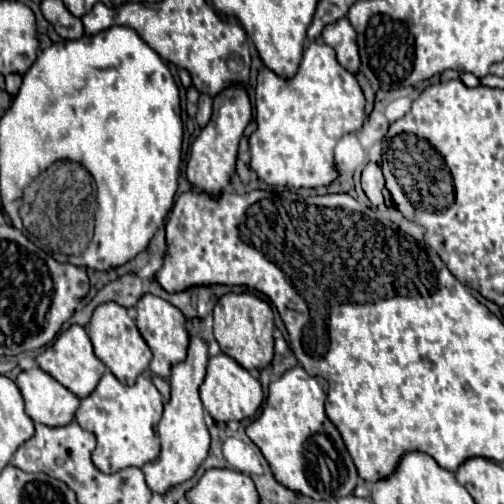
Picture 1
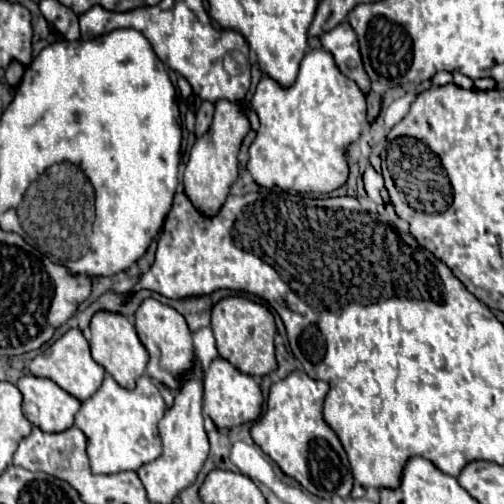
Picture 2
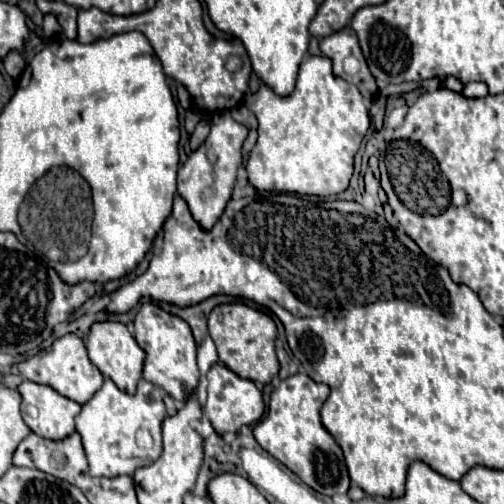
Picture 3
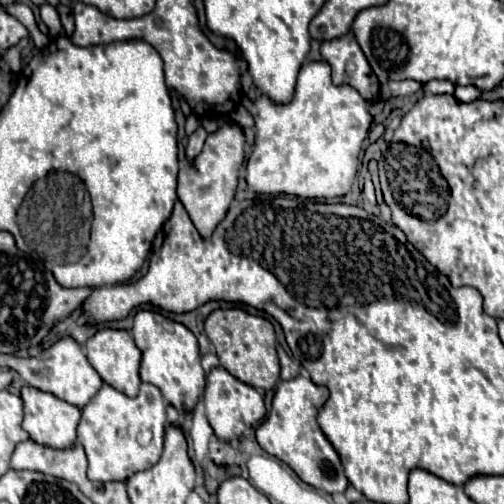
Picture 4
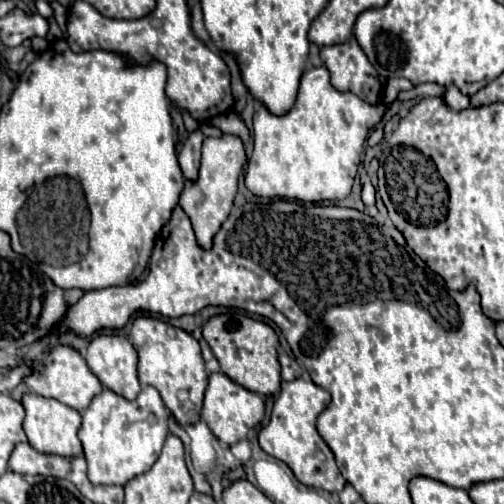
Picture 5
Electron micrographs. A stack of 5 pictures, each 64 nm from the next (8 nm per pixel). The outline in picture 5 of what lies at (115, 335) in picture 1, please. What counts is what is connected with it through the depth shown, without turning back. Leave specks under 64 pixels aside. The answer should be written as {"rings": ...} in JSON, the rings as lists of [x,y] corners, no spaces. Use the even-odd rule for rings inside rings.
{"rings":[[[100,334],[92,338],[88,344],[86,362],[90,370],[98,376],[102,386],[128,400],[134,400],[138,396],[138,352],[126,336]]]}

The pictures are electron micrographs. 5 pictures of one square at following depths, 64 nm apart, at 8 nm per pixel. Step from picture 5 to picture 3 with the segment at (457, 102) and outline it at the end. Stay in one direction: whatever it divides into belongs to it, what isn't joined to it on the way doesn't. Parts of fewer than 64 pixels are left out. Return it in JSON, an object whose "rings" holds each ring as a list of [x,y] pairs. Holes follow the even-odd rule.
{"rings":[[[468,82],[466,88],[462,90],[462,94],[464,94],[464,96],[472,96],[472,98],[476,98],[476,96],[486,96],[486,94],[488,94],[488,86],[486,86],[484,82]]]}

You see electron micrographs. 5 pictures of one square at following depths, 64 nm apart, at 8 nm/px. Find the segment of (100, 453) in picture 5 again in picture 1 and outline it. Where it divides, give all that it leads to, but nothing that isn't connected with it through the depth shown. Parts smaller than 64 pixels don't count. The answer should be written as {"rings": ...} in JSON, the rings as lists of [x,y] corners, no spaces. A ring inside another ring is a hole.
{"rings":[[[106,370],[106,374],[100,378],[94,392],[80,400],[80,408],[76,410],[76,422],[84,430],[96,434],[98,444],[92,454],[92,460],[96,468],[106,474],[118,472],[128,466],[142,466],[158,456],[160,442],[154,428],[160,416],[162,394],[146,376],[138,376],[134,386],[126,386],[110,370]]]}

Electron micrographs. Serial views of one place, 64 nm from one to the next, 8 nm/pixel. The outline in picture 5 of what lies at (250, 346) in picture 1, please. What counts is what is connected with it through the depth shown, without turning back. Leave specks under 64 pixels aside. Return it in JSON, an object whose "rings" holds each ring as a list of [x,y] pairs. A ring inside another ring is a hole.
{"rings":[[[216,314],[212,316],[202,330],[206,342],[210,344],[214,356],[220,362],[220,368],[226,376],[230,376],[240,386],[264,394],[276,396],[280,390],[280,364],[278,364],[278,336],[276,332],[260,320],[252,320],[244,314]]]}

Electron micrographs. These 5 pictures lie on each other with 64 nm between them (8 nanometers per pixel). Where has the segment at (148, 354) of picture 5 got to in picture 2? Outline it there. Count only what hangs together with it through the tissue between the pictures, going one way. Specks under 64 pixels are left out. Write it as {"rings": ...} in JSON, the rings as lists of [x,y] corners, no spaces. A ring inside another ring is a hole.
{"rings":[[[146,298],[136,310],[136,324],[134,326],[136,326],[136,332],[142,340],[142,344],[150,352],[150,362],[148,362],[146,372],[154,380],[166,384],[168,388],[178,390],[180,372],[186,372],[188,368],[192,368],[192,360],[194,360],[192,336],[190,336],[190,328],[186,324],[184,316],[168,304],[162,304],[154,298]]]}

